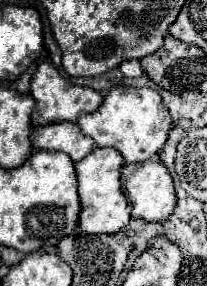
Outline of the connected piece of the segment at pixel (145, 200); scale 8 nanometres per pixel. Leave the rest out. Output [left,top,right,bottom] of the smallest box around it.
[121,159,177,223]

